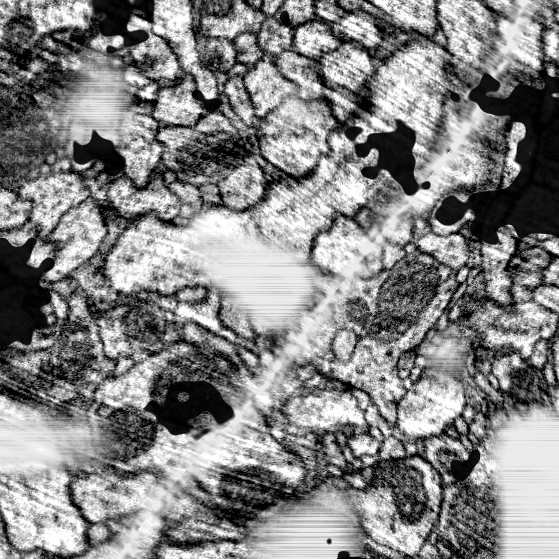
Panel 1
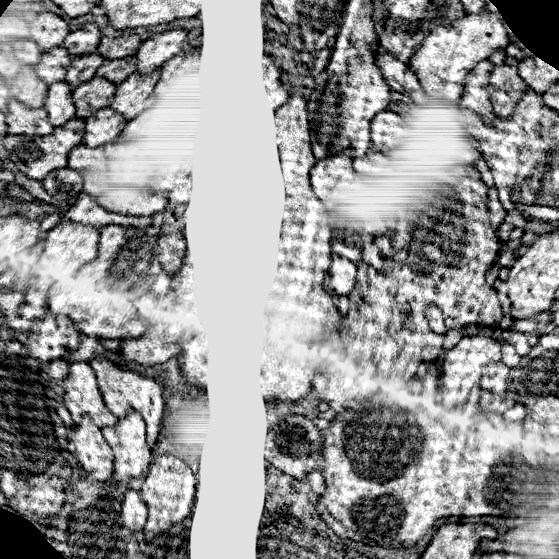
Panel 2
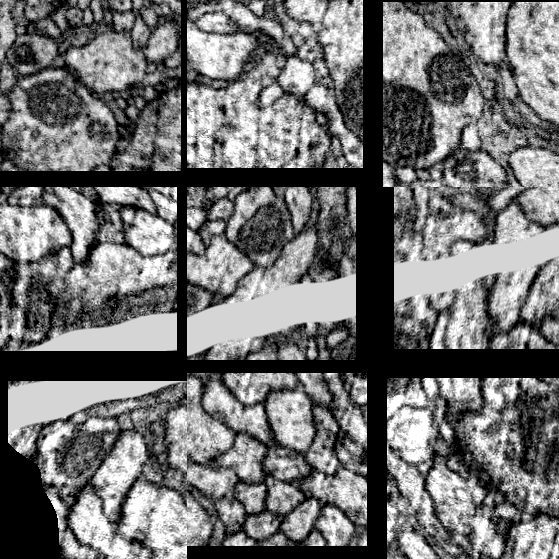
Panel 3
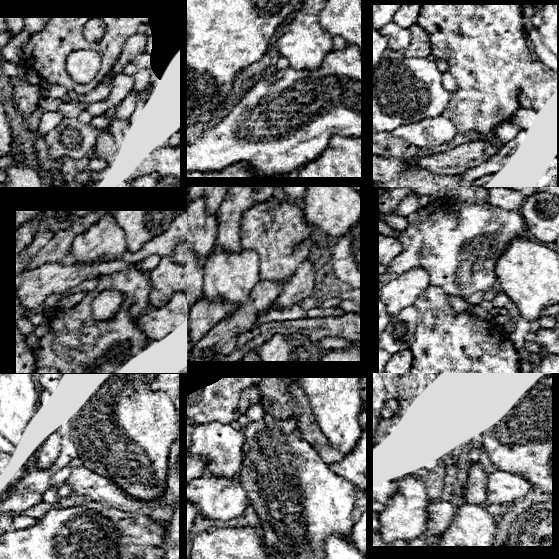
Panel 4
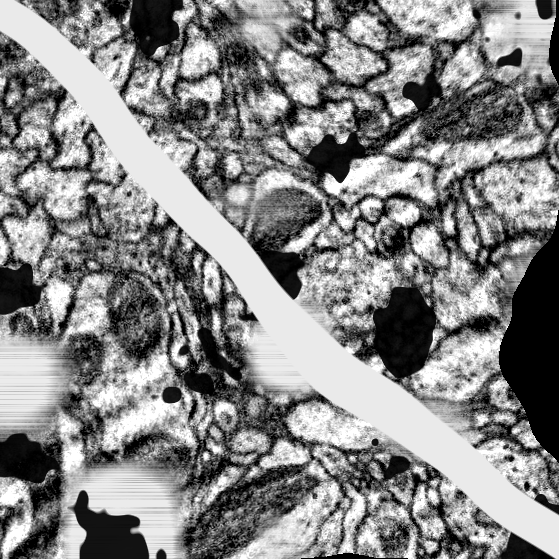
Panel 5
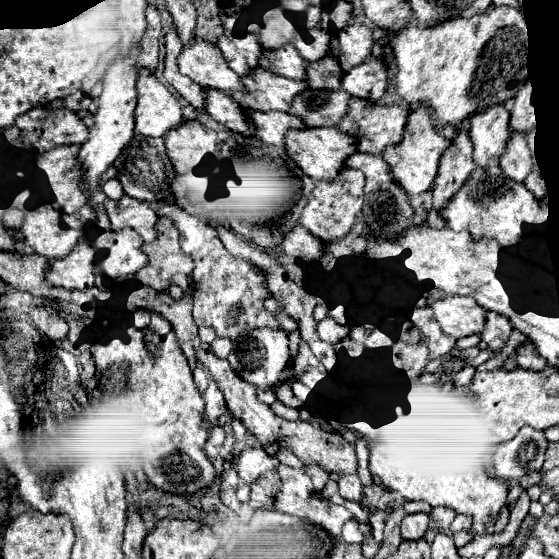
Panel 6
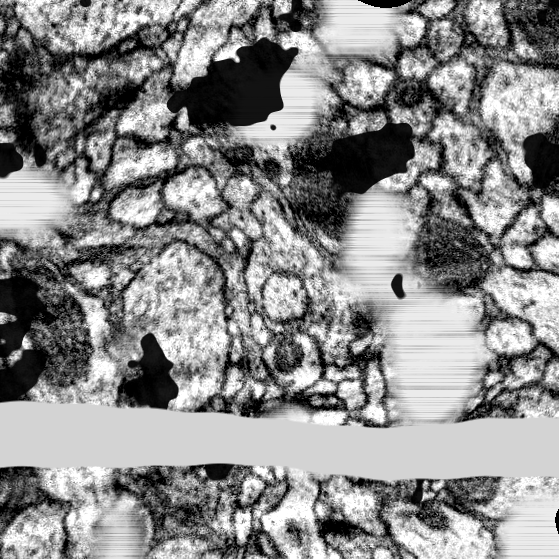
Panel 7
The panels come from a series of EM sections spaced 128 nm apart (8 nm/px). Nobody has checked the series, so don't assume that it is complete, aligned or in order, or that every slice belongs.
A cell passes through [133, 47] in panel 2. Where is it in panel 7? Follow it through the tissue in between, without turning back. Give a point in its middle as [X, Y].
[444, 35]

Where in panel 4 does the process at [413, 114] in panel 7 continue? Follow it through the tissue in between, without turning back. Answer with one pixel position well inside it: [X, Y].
[188, 286]

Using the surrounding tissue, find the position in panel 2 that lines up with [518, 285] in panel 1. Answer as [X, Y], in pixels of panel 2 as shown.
[523, 123]

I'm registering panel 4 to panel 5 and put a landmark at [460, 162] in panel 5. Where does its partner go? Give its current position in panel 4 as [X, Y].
[324, 464]

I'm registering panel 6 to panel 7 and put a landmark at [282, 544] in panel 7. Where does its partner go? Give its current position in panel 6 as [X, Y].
[291, 513]

